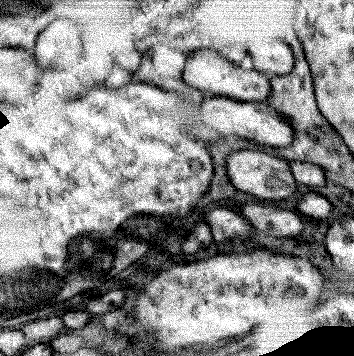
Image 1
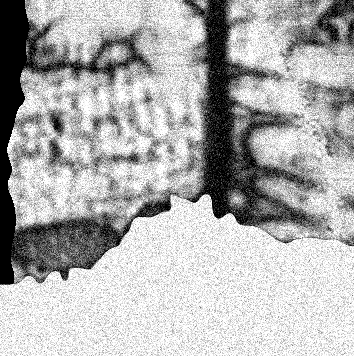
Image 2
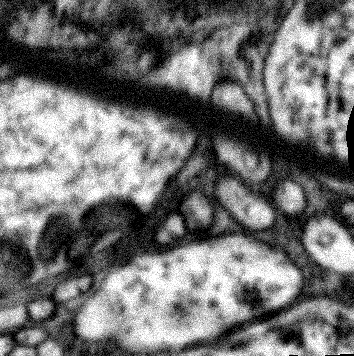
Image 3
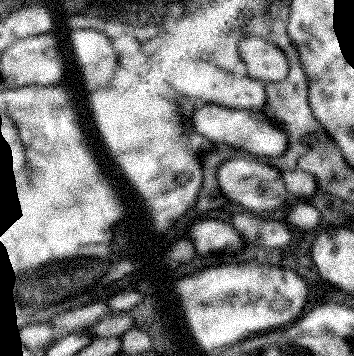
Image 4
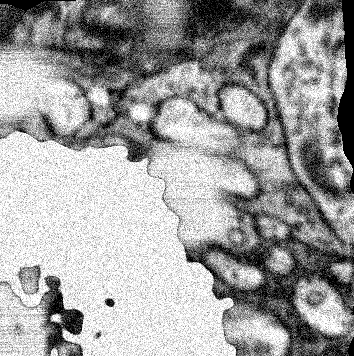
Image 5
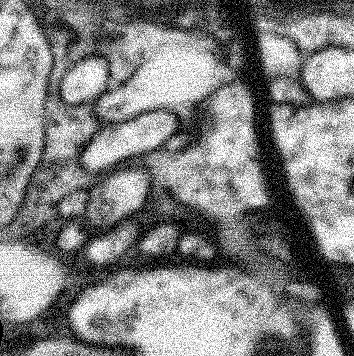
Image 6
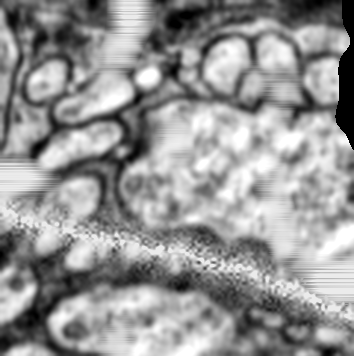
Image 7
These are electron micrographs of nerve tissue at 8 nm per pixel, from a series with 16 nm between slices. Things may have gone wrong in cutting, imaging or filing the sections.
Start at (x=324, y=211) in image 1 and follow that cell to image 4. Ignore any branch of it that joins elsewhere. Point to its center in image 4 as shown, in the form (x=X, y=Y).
(x=303, y=216)

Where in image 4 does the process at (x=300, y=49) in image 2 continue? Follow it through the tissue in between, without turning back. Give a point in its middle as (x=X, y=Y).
(x=266, y=64)

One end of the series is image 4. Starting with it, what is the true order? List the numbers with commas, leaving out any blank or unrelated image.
4, 1, 7, 6, 5, 3, 2

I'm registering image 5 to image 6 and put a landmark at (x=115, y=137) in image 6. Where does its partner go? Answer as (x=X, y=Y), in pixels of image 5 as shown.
(x=227, y=170)

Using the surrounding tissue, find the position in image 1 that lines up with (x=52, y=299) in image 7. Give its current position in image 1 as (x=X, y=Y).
(x=313, y=258)

